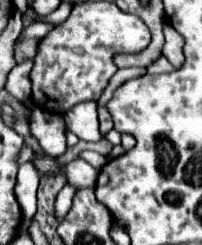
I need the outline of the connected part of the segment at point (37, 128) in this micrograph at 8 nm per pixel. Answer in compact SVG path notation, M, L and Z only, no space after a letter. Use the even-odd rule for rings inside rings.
M35 107L30 116L30 129L43 151L57 158L67 150L63 116Z

